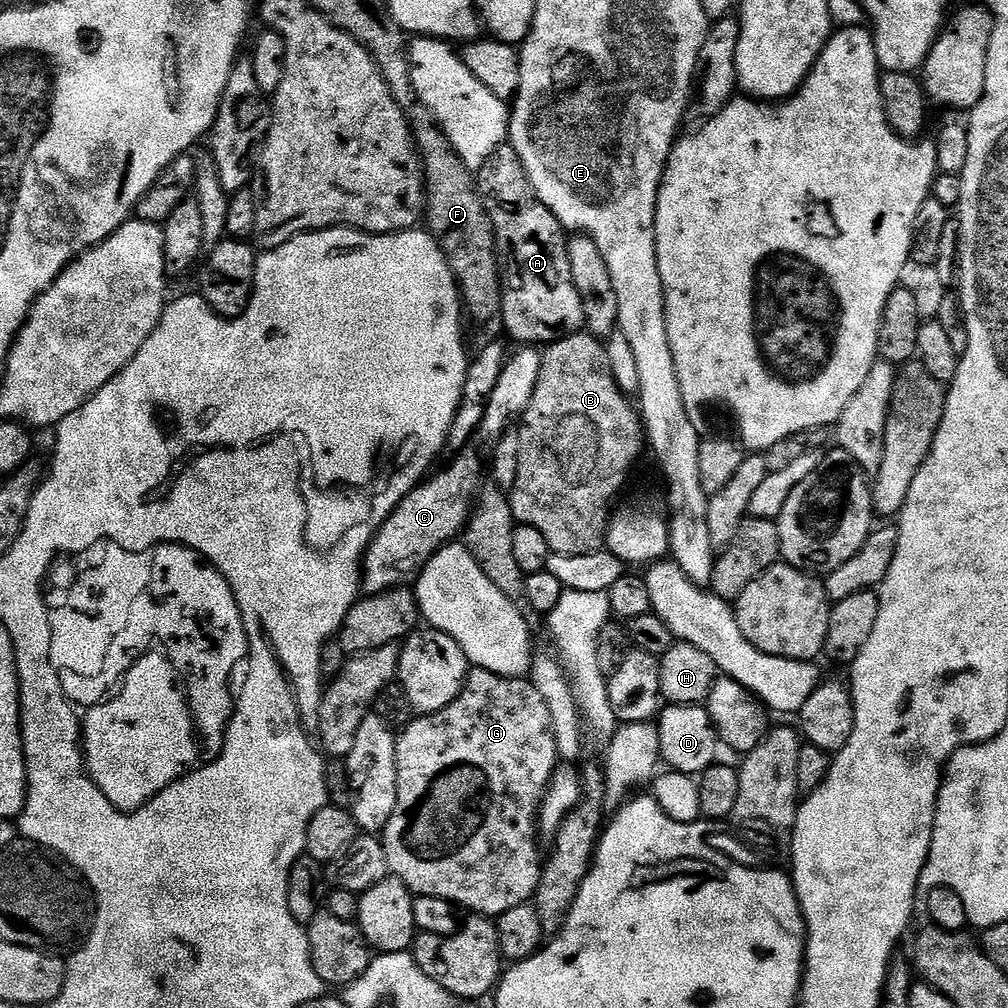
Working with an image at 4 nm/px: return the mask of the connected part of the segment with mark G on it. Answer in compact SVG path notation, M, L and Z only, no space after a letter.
M473 667L468 673L468 679L464 681L463 690L458 694L458 698L454 698L454 702L450 702L450 706L429 716L417 715L396 736L398 794L394 814L390 814L390 822L382 833L389 873L395 879L401 880L408 887L408 891L416 896L446 898L451 904L459 904L461 909L469 913L489 918L498 918L506 914L506 910L514 910L514 906L529 903L539 889L542 869L542 854L540 856L540 848L536 845L536 836L538 837L536 823L544 795L548 793L548 785L552 783L552 775L555 774L557 767L556 735L550 706L546 706L546 698L542 698L542 694L531 679L499 676L485 668Z

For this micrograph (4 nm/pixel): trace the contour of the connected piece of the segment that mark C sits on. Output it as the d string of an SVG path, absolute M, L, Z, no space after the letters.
M472 450L459 453L453 460L456 461L445 472L413 488L377 530L368 551L364 553L364 596L377 596L389 592L391 588L411 585L426 562L430 562L432 555L445 544L453 543L463 533L482 487L480 475L483 472L485 475L486 468L480 465L479 458Z

